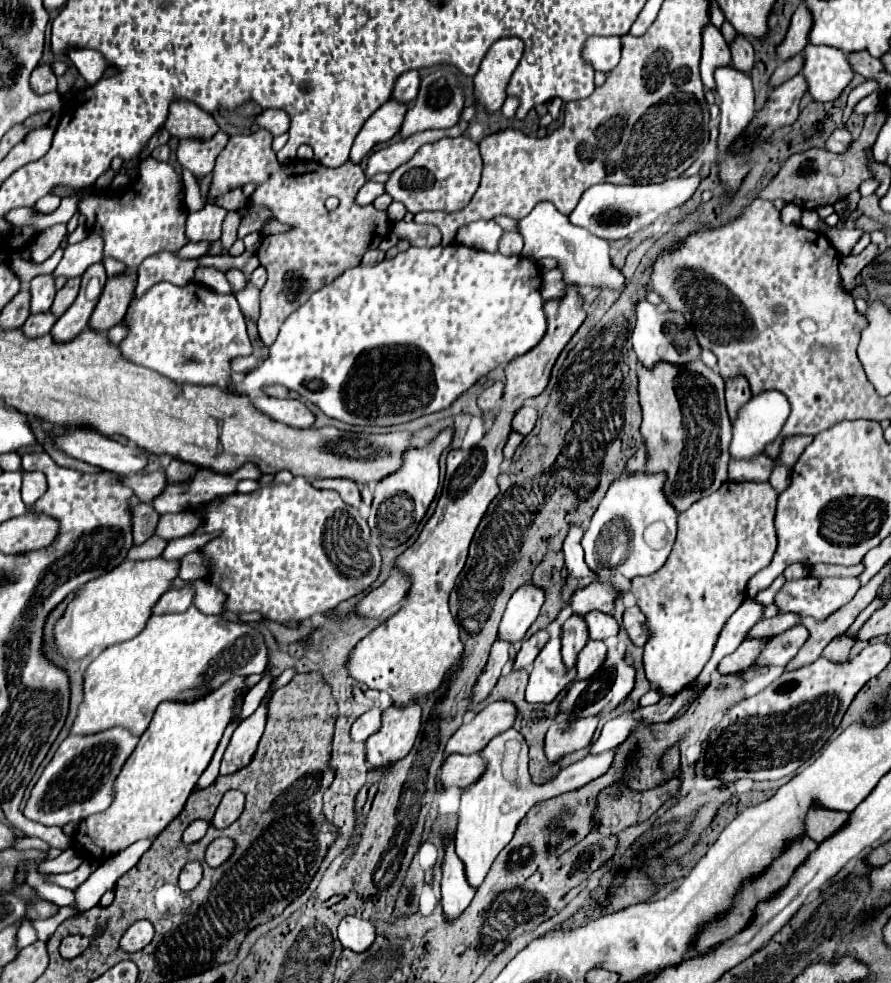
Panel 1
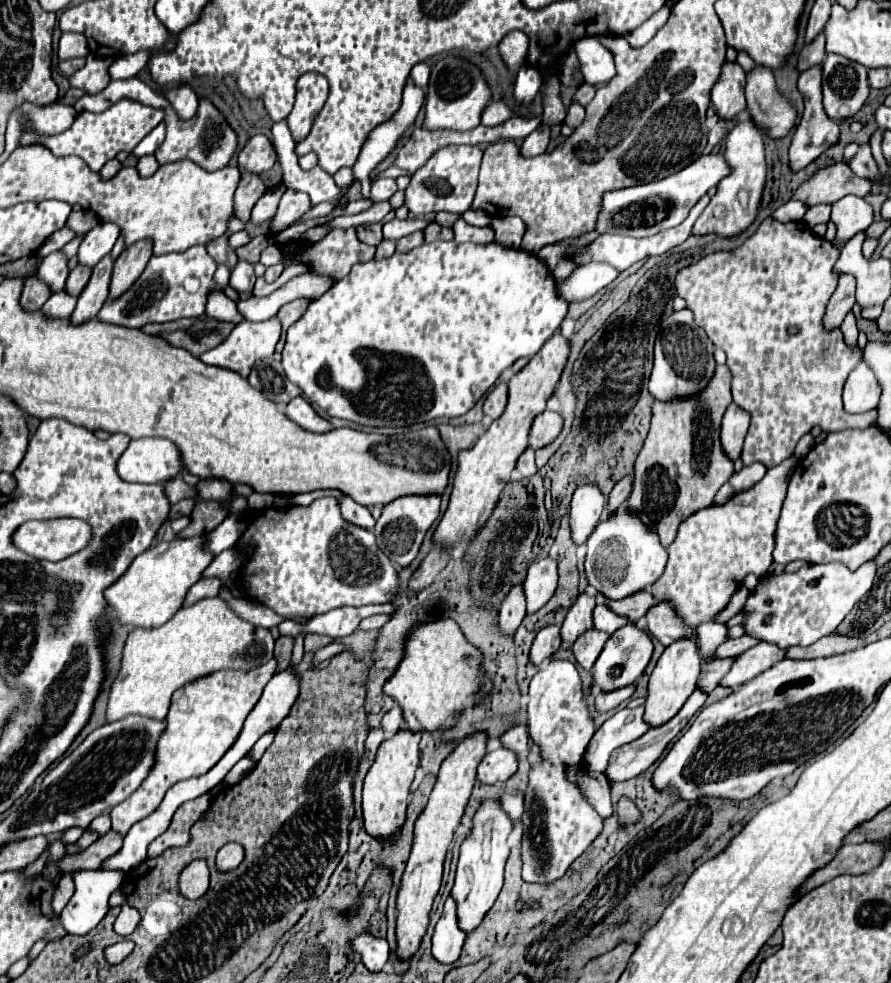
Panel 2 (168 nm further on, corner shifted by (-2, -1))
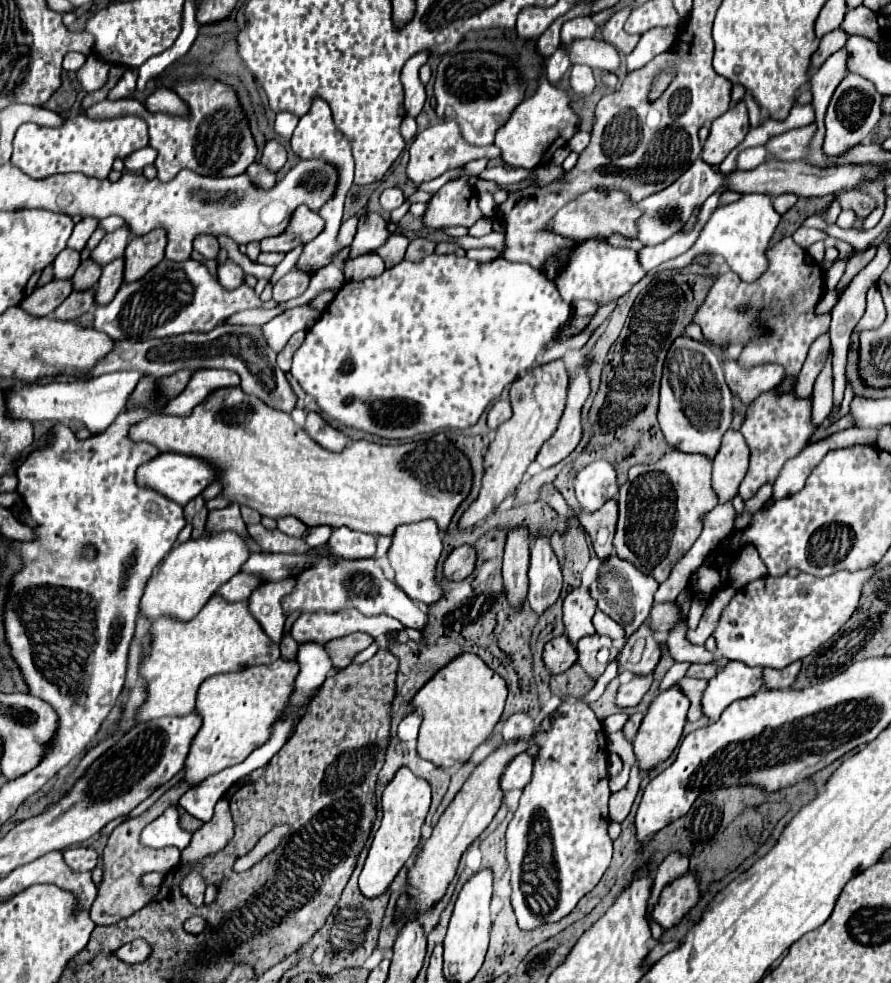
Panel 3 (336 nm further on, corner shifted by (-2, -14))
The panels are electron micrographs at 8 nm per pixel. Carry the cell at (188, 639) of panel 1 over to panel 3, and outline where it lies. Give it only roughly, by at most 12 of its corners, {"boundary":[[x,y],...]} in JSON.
{"boundary":[[246,601],[156,619],[136,719],[182,717],[200,683],[280,649]]}

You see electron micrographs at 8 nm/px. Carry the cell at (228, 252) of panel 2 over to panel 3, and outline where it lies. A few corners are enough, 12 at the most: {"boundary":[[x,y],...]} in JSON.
{"boundary":[[200,235],[194,249],[206,259],[216,259],[220,245],[216,237]]}

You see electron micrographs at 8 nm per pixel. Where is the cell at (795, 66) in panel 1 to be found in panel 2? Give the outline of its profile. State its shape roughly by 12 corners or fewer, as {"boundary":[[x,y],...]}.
{"boundary":[[824,32],[802,48],[798,70],[824,62]]}

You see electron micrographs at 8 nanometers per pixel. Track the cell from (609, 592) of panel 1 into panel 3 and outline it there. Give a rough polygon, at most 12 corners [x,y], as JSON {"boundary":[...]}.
{"boundary":[[674,603],[654,605],[648,625],[658,641],[666,639],[678,611]]}

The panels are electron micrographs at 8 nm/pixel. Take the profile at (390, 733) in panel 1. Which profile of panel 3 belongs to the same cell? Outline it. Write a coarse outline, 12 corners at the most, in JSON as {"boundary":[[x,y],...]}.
{"boundary":[[400,767],[386,785],[360,891],[384,893],[420,841],[430,783]]}

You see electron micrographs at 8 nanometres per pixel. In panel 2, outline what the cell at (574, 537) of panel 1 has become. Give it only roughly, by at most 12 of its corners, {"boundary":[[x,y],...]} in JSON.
{"boundary":[[594,484],[578,486],[570,528],[584,544],[604,514],[606,496]]}

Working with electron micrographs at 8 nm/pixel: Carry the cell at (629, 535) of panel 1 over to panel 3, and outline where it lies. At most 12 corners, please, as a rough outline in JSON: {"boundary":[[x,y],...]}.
{"boundary":[[626,559],[600,563],[590,595],[630,637],[658,581]]}

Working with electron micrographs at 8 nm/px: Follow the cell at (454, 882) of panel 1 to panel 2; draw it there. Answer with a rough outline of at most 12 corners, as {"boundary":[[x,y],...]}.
{"boundary":[[448,898],[432,936],[432,956],[442,964],[460,958],[466,934]]}

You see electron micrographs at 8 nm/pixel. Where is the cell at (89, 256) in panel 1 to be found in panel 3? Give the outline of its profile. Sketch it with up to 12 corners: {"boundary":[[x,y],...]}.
{"boundary":[[130,227],[106,233],[90,253],[104,267],[122,257],[128,245]]}

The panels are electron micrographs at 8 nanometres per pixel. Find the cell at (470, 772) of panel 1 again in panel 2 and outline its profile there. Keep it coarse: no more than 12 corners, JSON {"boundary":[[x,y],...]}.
{"boundary":[[500,746],[478,766],[484,784],[506,782],[518,768],[518,756]]}

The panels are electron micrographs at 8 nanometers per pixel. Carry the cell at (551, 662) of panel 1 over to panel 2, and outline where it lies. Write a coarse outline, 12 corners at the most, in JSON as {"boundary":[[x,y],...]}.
{"boundary":[[546,662],[528,696],[542,762],[524,790],[522,878],[552,884],[604,818],[566,776],[596,724],[580,674]]}

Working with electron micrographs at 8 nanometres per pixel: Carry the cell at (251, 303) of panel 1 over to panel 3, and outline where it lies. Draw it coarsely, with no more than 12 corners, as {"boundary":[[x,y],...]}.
{"boundary":[[228,259],[218,265],[218,281],[234,291],[244,283],[244,271]]}

